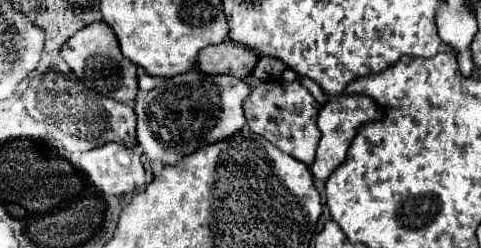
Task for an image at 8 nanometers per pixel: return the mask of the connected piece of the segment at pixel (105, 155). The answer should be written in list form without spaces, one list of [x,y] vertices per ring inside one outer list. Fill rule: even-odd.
[[[107,142],[101,148],[93,148],[81,154],[81,170],[87,174],[91,184],[95,184],[107,196],[121,196],[145,186],[145,168],[139,160],[139,154],[133,148],[123,148],[121,144]]]

